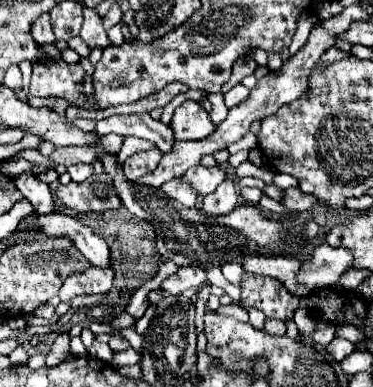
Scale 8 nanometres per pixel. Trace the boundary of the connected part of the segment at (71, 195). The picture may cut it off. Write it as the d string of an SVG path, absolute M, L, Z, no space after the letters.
M106 173L92 175L84 183L60 185L58 199L78 213L108 211L122 207L122 199L118 197L112 179L108 179Z

